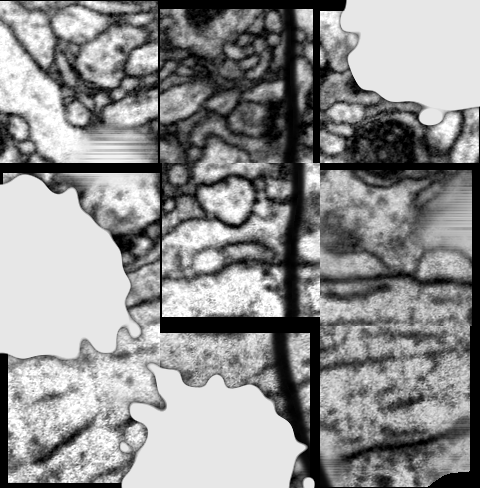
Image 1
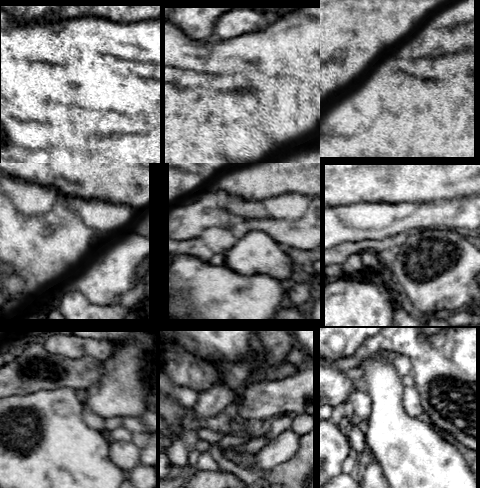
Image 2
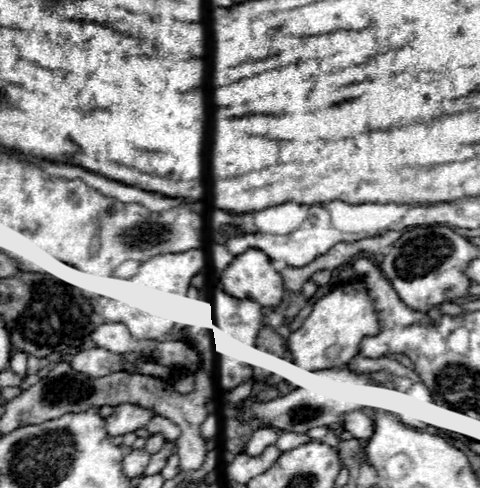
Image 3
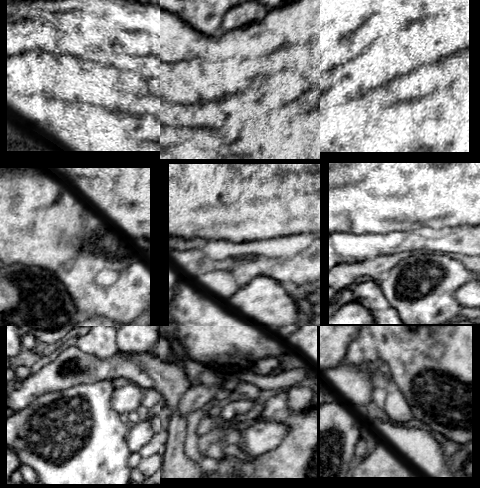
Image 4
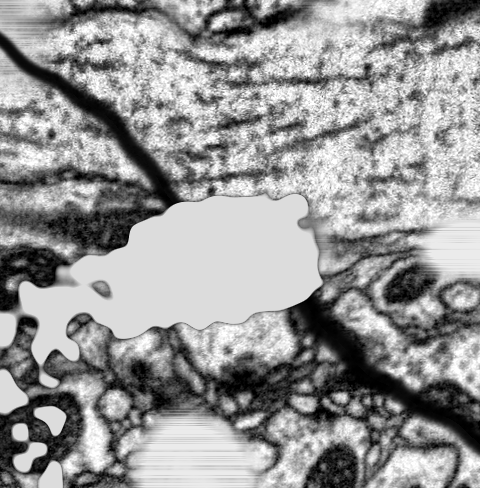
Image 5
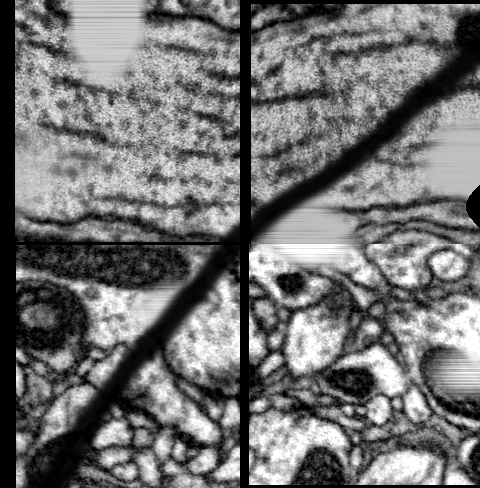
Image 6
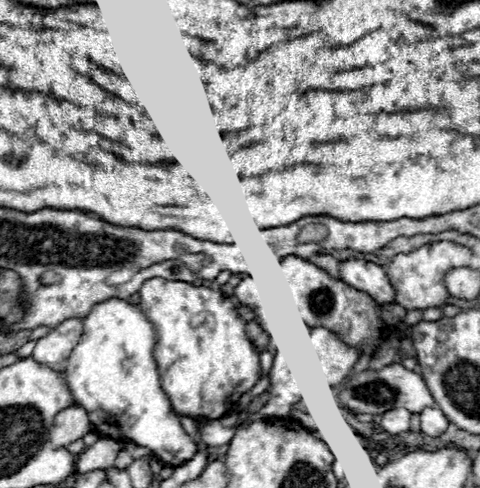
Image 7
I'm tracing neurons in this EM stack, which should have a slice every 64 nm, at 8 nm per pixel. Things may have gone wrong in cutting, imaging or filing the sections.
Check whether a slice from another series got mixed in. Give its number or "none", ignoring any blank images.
none

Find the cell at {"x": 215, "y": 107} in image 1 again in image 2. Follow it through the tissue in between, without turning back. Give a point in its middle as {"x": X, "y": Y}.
{"x": 211, "y": 403}

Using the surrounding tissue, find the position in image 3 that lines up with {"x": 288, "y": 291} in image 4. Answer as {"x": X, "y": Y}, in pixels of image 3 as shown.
{"x": 281, "y": 272}

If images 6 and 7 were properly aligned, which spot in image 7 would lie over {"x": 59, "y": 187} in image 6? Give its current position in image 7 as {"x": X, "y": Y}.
{"x": 14, "y": 173}

